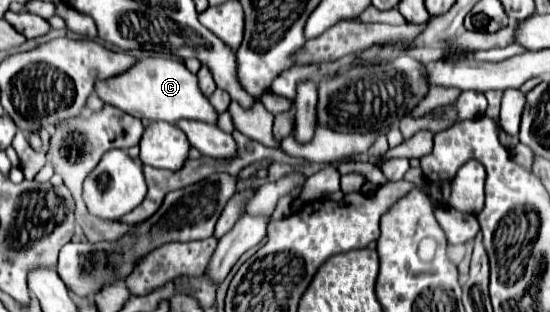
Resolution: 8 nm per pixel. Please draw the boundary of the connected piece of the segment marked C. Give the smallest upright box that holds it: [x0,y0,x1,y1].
[95,58,217,124]

